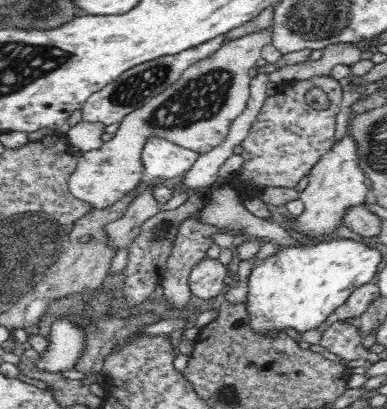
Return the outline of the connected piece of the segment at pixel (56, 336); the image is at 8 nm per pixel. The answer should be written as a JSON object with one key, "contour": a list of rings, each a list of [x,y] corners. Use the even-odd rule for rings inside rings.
{"contour":[[[59,317],[53,321],[47,337],[49,347],[45,353],[39,353],[35,366],[41,372],[63,372],[71,369],[80,357],[87,335],[80,323],[73,323],[68,317]]]}

